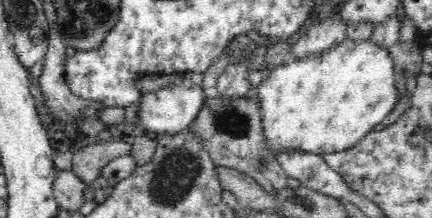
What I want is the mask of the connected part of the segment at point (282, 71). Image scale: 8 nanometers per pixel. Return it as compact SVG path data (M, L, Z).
M347 38L340 41L337 45L330 48L325 48L316 56L306 56L306 58L292 59L286 58L285 62L272 69L270 76L260 84L258 88L258 95L260 95L260 110L262 114L262 127L264 127L264 139L266 139L266 145L274 151L276 154L280 149L302 149L308 152L314 152L316 154L325 155L326 153L340 152L347 148L352 148L355 144L358 144L370 130L376 128L376 124L380 124L396 106L398 102L398 76L396 74L396 65L394 65L393 56L386 47L378 45L376 41L372 41L372 38L357 41L356 39Z

